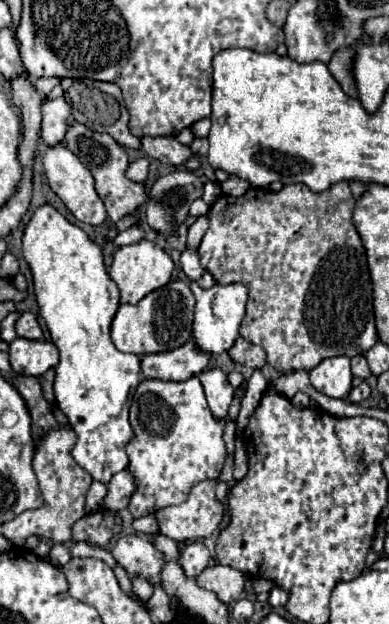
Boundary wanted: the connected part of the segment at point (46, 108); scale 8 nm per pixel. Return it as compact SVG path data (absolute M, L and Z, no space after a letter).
M45 98L41 104L41 138L45 144L53 146L59 144L67 132L67 128L75 122L71 114L71 106L65 102L65 98Z

